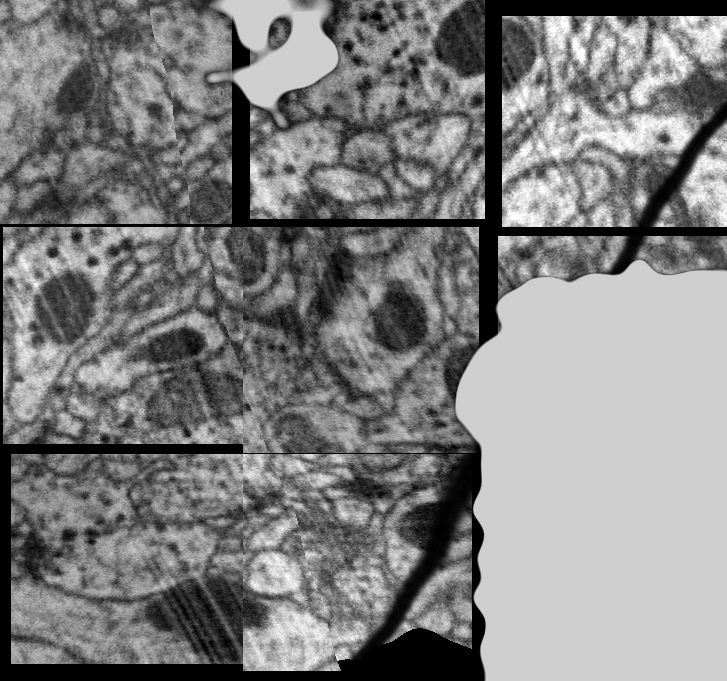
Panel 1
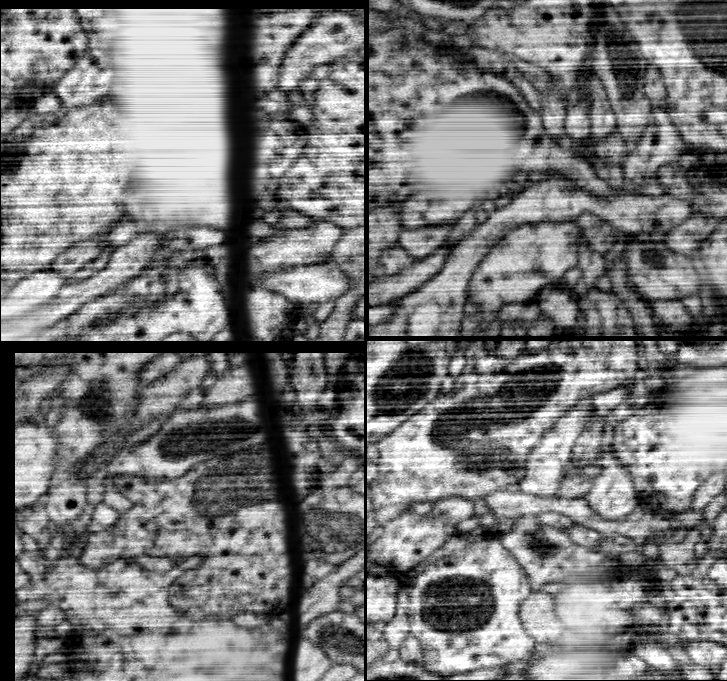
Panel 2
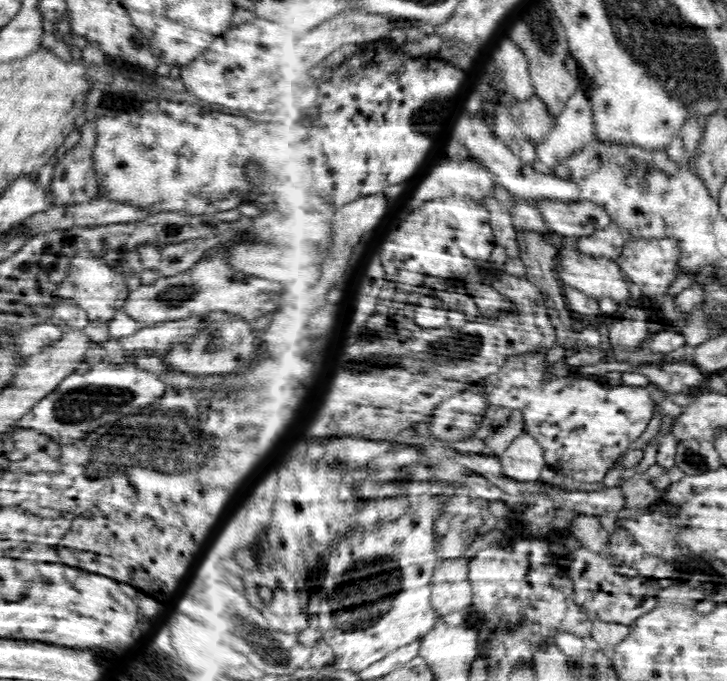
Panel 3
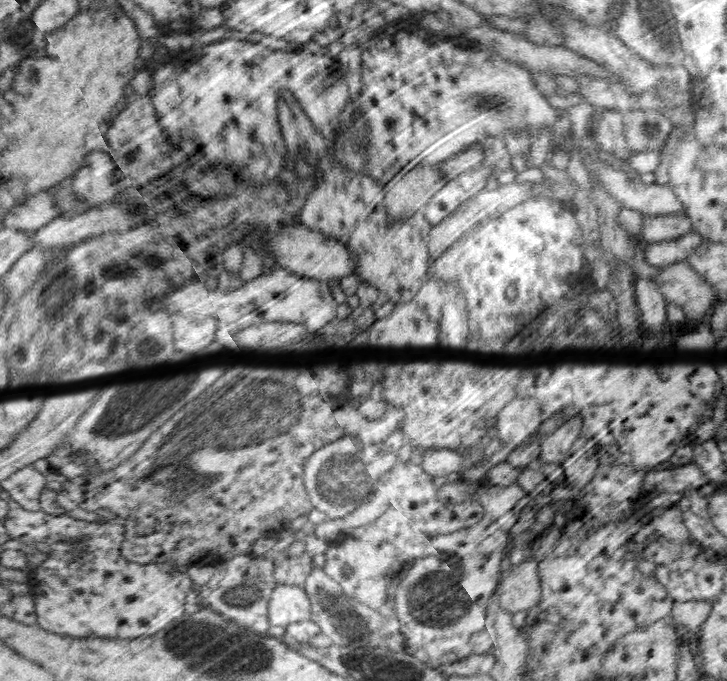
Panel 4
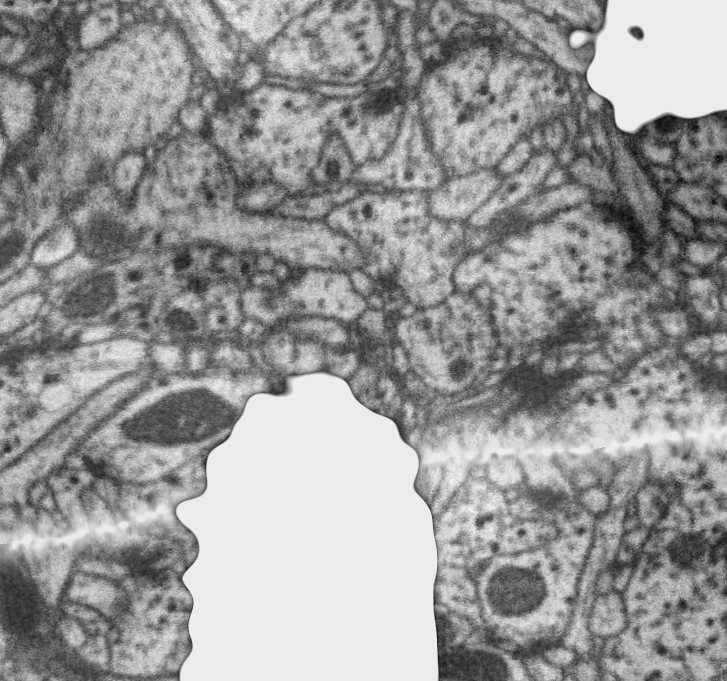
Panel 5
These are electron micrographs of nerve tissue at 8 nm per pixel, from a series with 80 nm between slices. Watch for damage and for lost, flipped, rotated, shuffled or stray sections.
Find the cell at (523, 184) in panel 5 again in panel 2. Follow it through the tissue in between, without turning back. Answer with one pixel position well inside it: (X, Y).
(421, 244)

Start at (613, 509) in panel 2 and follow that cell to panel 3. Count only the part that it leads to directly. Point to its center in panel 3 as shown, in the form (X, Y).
(522, 461)

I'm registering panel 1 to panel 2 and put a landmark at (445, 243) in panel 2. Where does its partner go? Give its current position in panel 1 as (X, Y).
(442, 169)

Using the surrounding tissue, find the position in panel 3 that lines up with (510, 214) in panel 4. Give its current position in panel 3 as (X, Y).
(420, 204)

